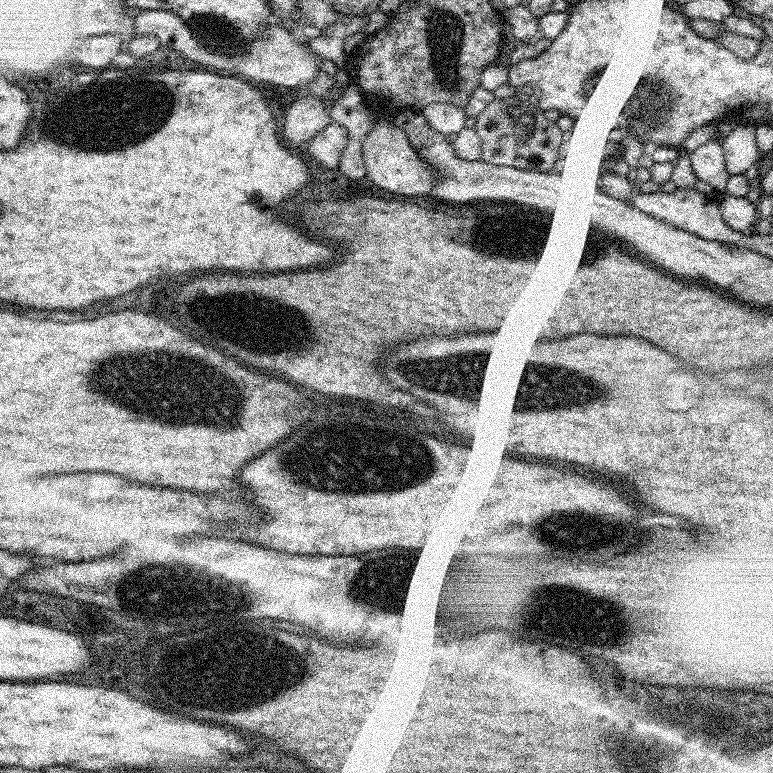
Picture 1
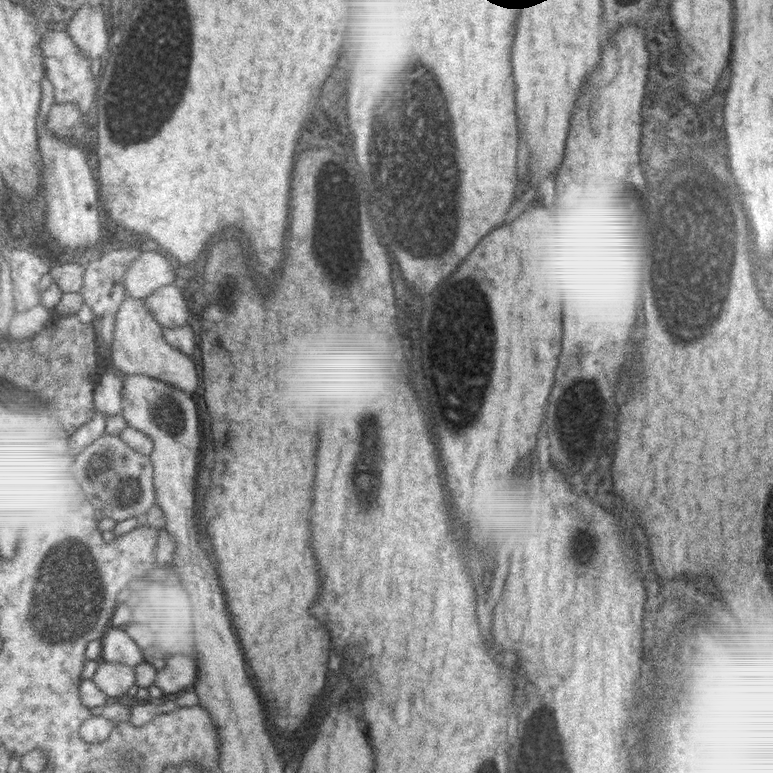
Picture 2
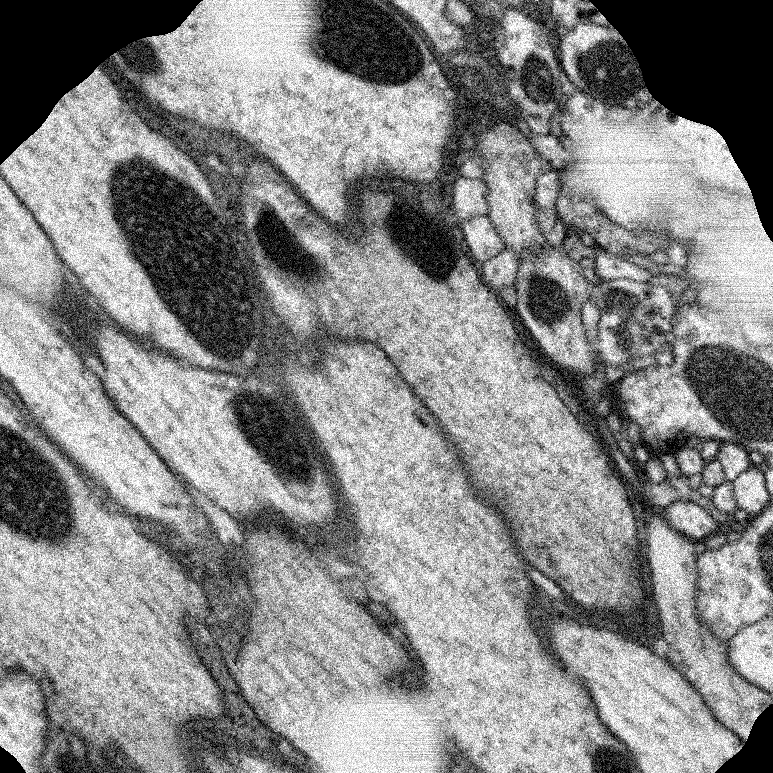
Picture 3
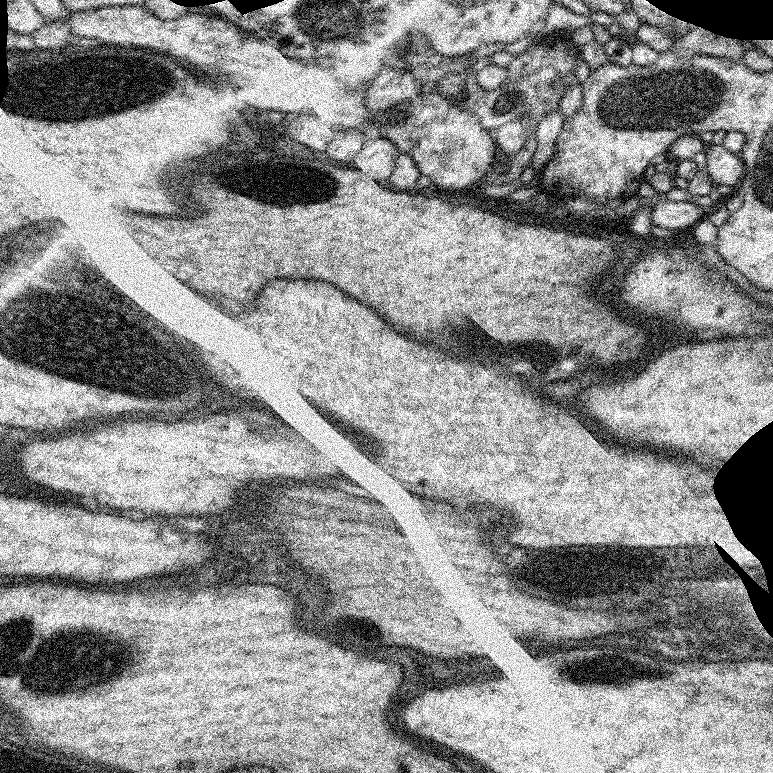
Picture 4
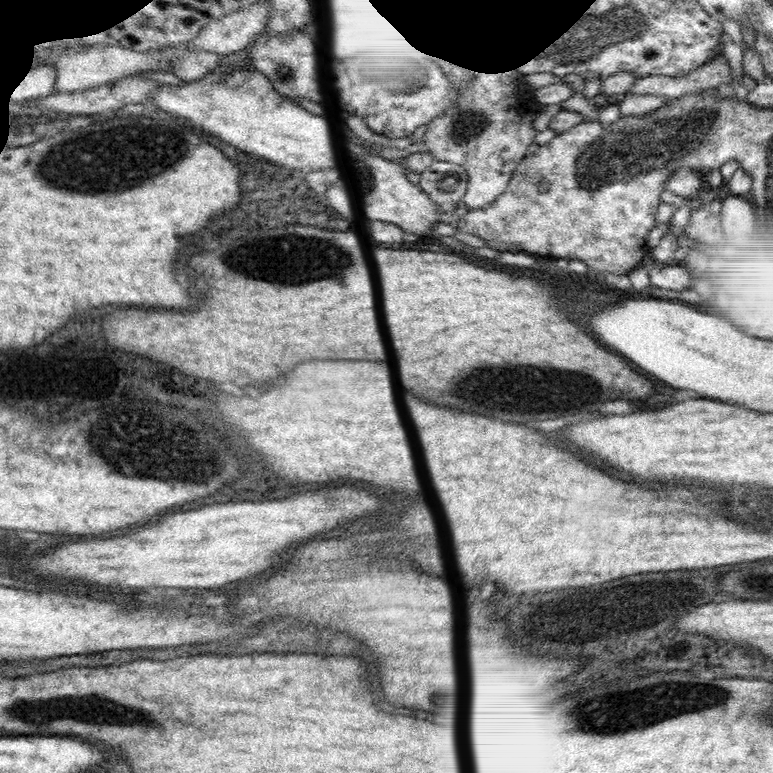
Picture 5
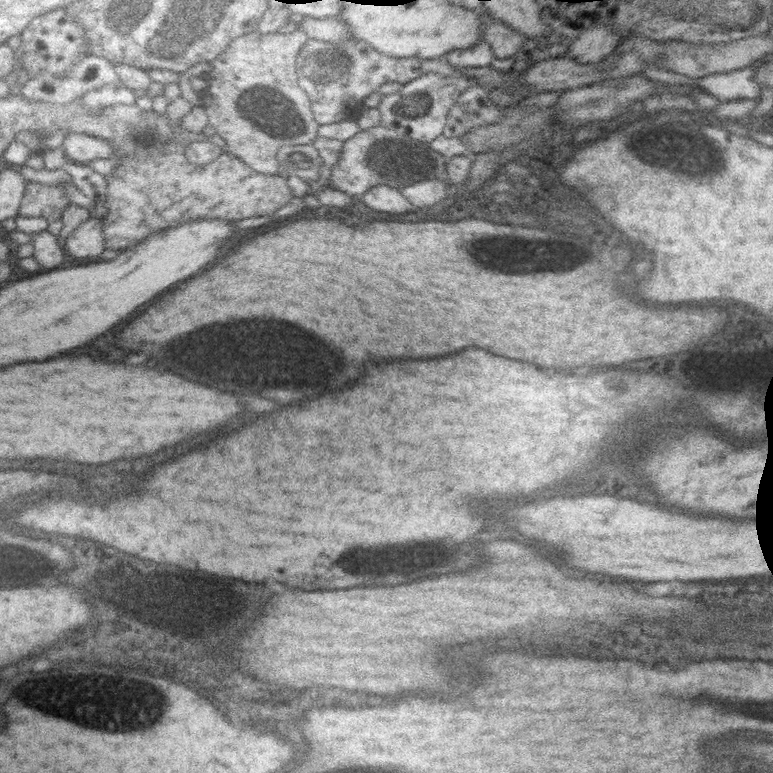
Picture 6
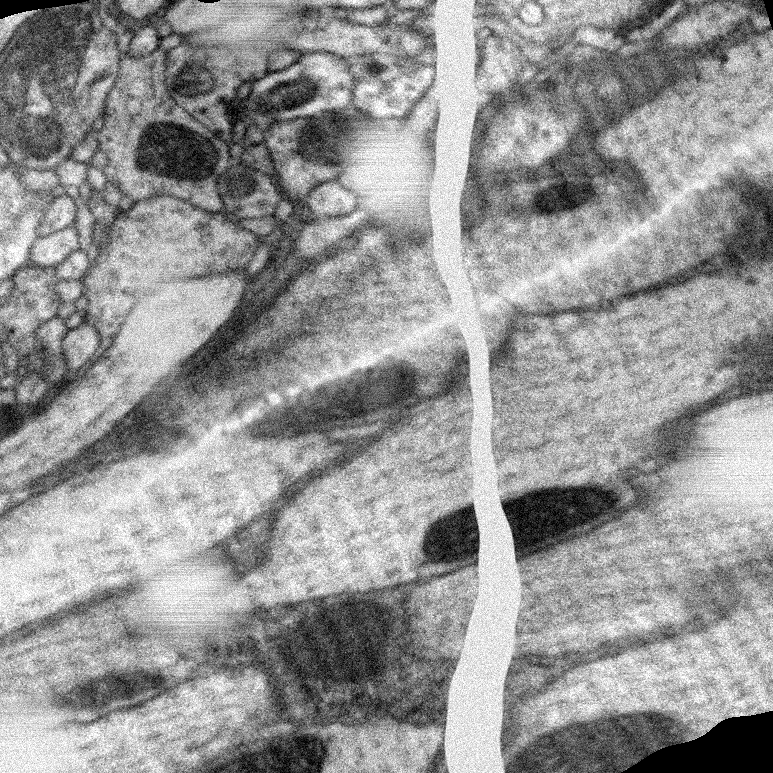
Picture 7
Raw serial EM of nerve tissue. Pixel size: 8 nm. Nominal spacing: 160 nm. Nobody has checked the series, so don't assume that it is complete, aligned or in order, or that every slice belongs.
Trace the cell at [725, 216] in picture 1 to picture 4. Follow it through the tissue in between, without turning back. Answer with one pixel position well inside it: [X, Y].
[681, 215]

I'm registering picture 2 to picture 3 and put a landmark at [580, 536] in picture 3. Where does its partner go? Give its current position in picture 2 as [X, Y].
[284, 606]

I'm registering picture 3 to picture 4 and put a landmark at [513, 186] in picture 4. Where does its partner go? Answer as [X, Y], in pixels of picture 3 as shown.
[577, 370]

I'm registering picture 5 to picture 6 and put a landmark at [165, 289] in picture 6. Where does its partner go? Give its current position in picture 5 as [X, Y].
[577, 325]

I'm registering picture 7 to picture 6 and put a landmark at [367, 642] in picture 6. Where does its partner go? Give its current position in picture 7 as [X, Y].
[464, 616]

